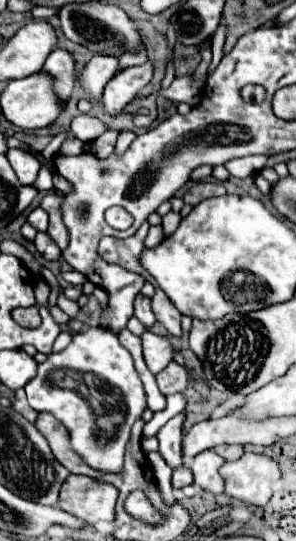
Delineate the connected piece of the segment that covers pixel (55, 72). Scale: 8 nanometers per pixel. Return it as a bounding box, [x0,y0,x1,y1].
[42,49,74,101]

